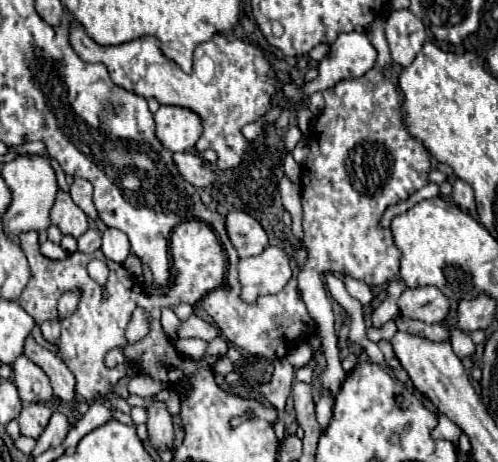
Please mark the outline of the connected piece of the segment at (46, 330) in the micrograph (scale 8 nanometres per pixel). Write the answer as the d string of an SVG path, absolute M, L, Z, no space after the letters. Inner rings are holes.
M43 321L41 323L41 333L49 343L55 343L59 337L59 321Z

